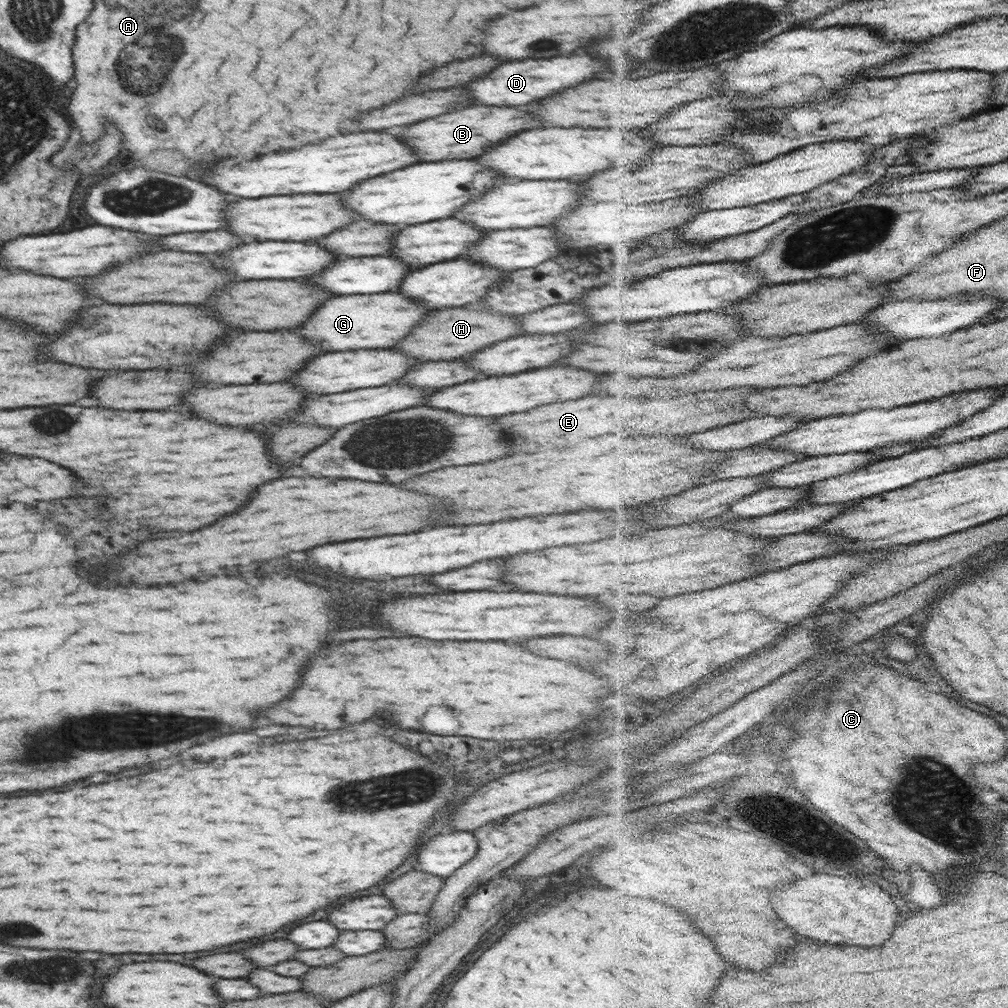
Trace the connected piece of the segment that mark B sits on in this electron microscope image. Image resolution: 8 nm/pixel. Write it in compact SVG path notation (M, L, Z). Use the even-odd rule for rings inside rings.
M470 106L458 112L442 114L438 120L430 118L422 124L412 124L400 128L402 142L416 152L420 162L440 162L440 160L454 160L454 158L474 158L484 154L488 146L494 146L502 138L512 136L512 132L522 132L530 128L540 128L540 122L532 118L532 114L516 108L494 108L494 106ZM422 146L422 148L420 148ZM438 148L438 150L436 150Z

